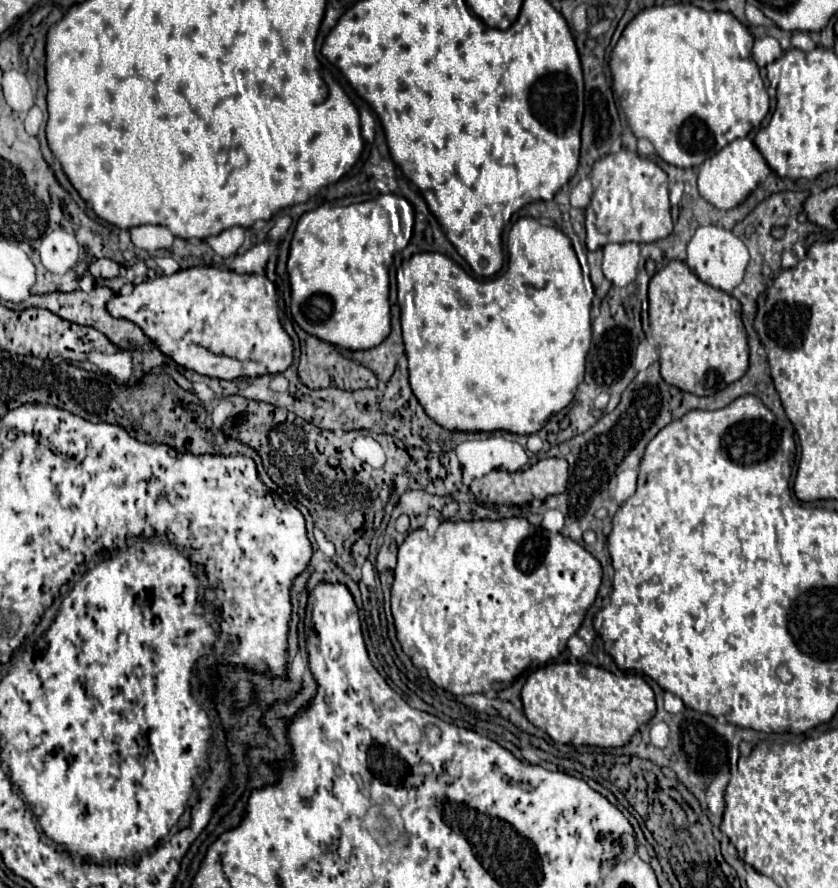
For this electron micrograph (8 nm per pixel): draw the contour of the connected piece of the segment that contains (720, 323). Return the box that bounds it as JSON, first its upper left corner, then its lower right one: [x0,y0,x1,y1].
[650,260,748,396]

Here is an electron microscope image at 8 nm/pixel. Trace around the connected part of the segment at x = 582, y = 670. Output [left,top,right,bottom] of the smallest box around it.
[522,662,656,746]

